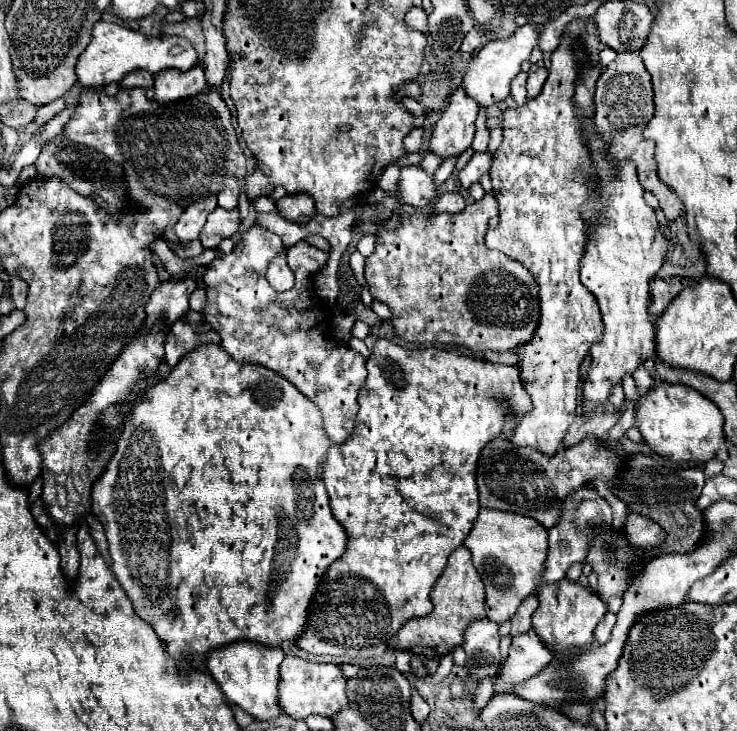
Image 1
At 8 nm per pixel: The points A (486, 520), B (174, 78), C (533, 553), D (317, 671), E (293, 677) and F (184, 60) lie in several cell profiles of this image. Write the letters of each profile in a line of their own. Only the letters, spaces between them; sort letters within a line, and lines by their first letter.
A C
B
D E
F

